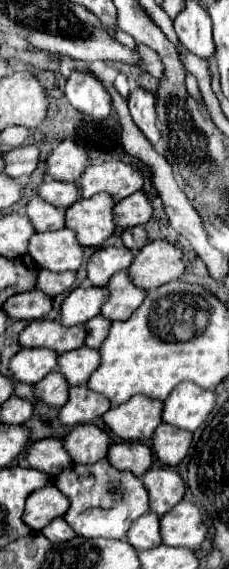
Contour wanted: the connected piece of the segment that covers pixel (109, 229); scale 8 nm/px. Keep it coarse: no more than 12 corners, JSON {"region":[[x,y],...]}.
{"region":[[95,194],[65,210],[81,246],[101,246],[115,230],[115,200]]}

